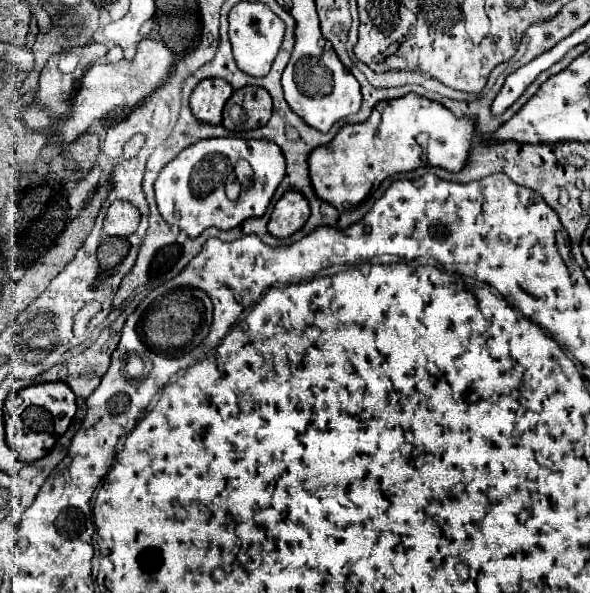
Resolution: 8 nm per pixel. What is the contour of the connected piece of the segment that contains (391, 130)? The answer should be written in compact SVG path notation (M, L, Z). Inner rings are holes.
M406 94L402 98L378 102L366 122L344 124L332 142L318 146L308 156L308 172L314 194L336 210L346 212L358 206L370 190L394 174L410 172L422 164L440 166L448 172L458 172L468 160L472 146L474 120L456 118L442 104L428 98ZM420 132L428 134L428 146L422 148L416 142ZM438 140L444 140L438 142Z

